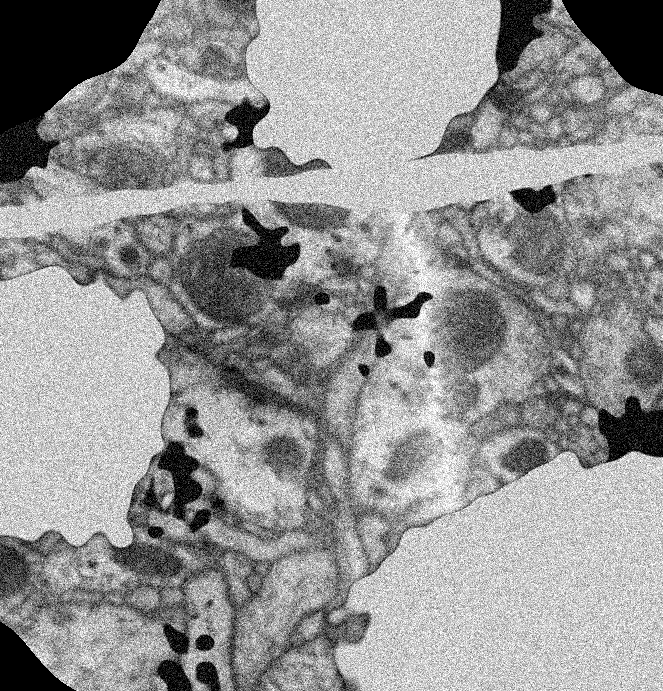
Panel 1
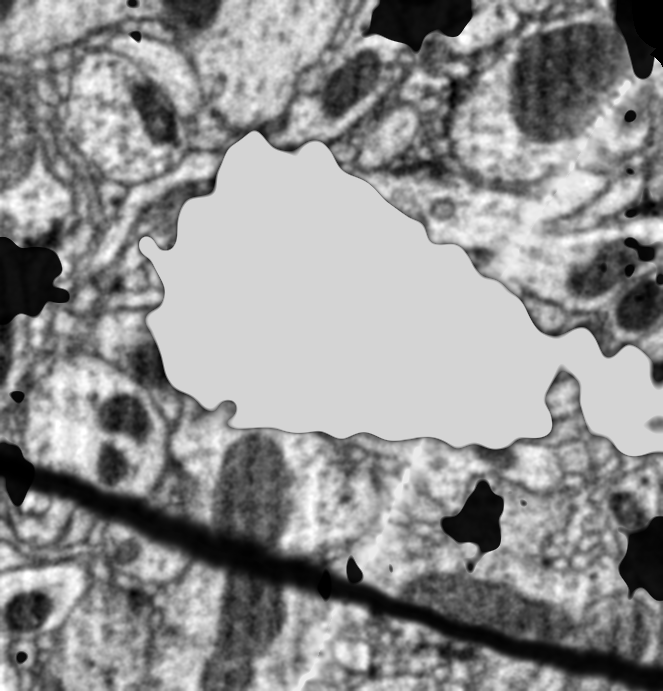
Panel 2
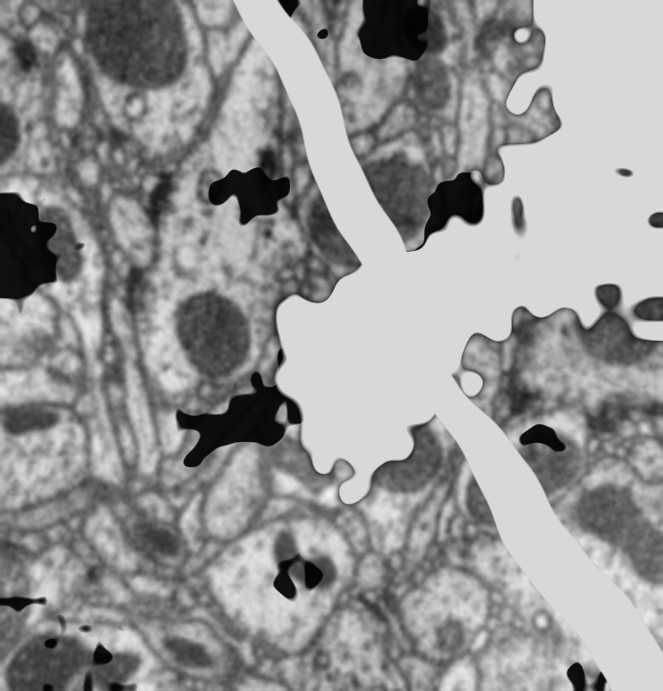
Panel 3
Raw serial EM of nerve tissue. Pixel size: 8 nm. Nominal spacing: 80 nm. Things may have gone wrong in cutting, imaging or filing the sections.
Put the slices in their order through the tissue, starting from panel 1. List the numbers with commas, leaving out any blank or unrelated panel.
1, 3, 2

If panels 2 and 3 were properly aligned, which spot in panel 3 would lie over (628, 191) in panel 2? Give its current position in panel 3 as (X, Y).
(310, 8)

